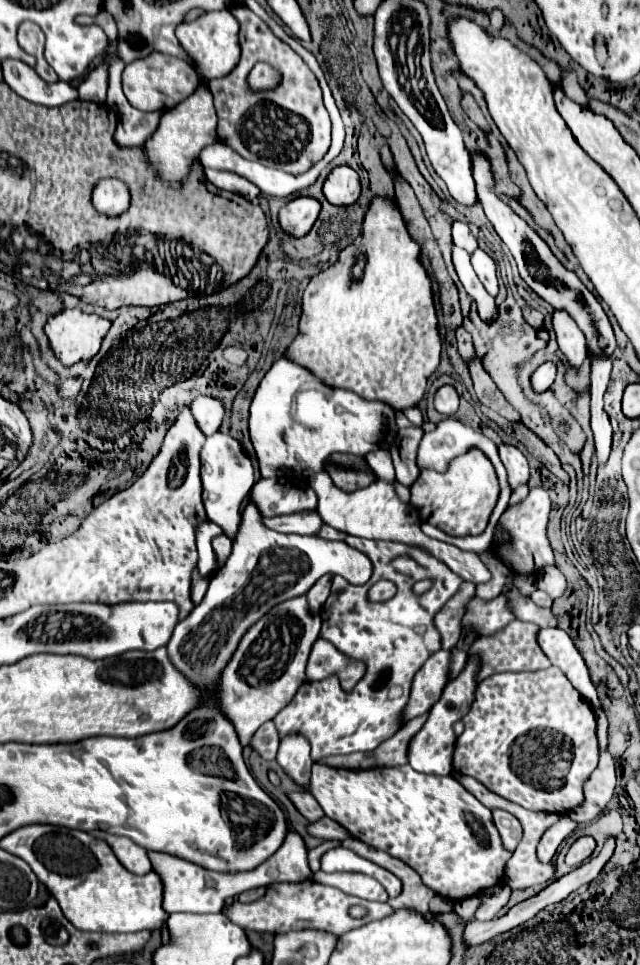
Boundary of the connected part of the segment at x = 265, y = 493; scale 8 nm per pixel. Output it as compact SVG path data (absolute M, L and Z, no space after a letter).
M259 479L249 495L261 515L291 515L317 507L317 495L309 485L279 483L277 479Z

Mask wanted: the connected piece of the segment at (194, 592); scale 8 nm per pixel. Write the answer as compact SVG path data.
M193 571L193 587L191 587L191 599L193 599L193 603L197 605L201 599L203 599L203 595L205 595L205 589L207 589L207 581L197 573L197 571Z

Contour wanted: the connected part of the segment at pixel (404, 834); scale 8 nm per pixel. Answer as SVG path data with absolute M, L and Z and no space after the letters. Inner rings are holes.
M313 763L309 791L327 817L343 825L355 839L367 843L369 847L381 849L413 867L421 875L423 883L445 899L461 901L479 895L481 891L495 887L503 881L505 865L513 853L503 847L491 811L481 801L477 801L465 787L461 787L461 783L451 775L437 777L415 773L411 765L349 771Z

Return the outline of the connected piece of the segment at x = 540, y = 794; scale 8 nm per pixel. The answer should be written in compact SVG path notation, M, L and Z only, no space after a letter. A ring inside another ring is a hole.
M557 667L487 677L477 685L475 701L463 723L465 731L457 737L453 755L453 769L457 773L475 777L487 789L529 811L569 813L583 803L583 781L593 773L599 759L597 723L589 703Z

